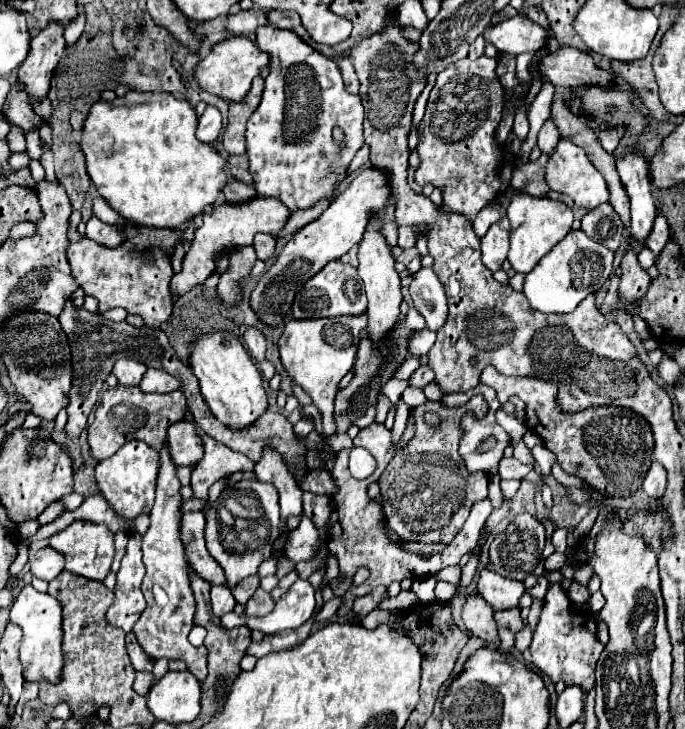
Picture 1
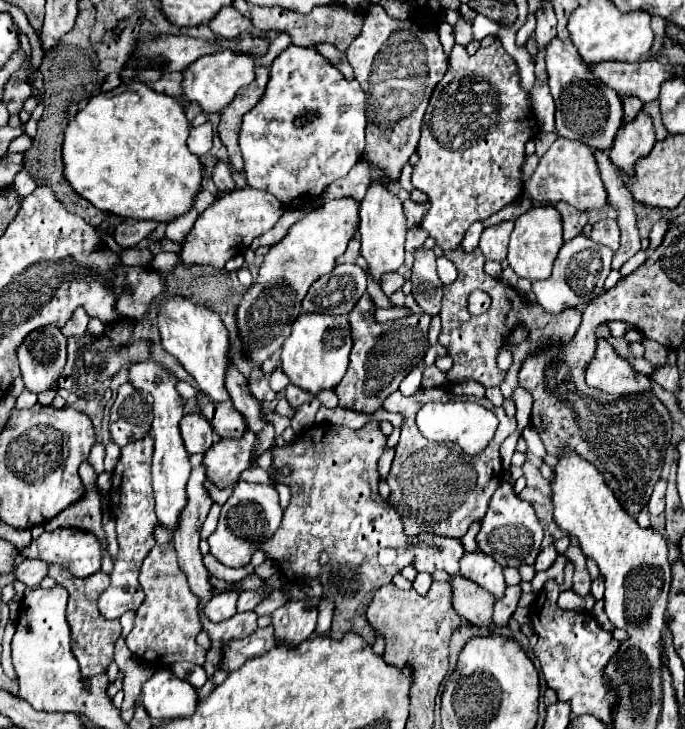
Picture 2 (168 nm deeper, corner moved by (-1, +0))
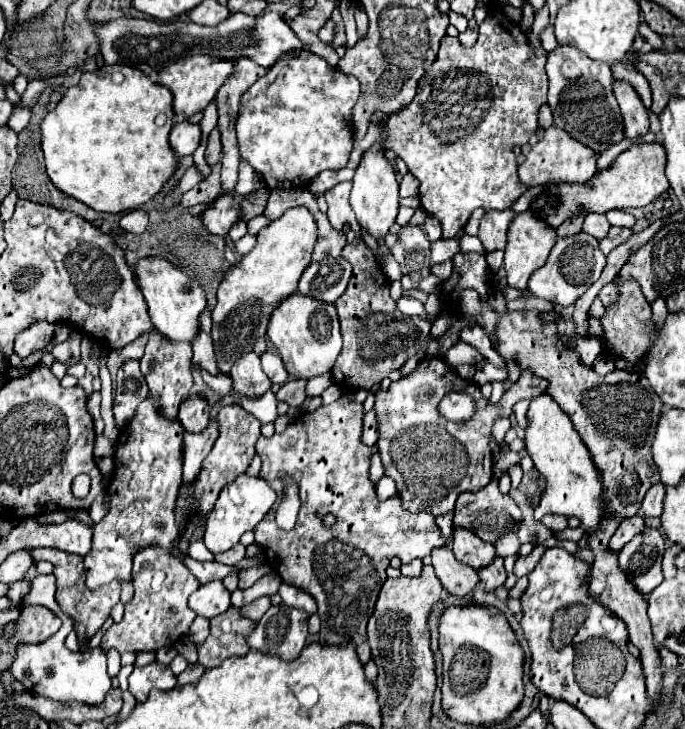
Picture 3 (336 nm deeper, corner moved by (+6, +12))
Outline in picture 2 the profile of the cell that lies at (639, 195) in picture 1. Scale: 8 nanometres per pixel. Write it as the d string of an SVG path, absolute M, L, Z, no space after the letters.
M643 110L631 120L625 122L621 126L621 130L617 132L615 144L609 152L611 162L621 168L625 174L633 172L633 166L639 158L643 158L647 152L651 152L653 144L655 144L655 128L653 122L649 118L649 114L645 114Z

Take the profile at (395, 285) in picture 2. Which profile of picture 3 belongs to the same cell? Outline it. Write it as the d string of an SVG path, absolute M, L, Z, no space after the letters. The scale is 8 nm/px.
M340 182L334 188L330 188L330 190L324 192L324 198L328 202L326 216L328 216L330 224L334 224L336 230L340 230L340 222L346 222L346 228L348 230L354 230L356 238L360 240L362 238L360 236L360 228L358 228L358 222L354 220L354 212L350 208L350 204L348 204L350 186L352 186L350 182Z

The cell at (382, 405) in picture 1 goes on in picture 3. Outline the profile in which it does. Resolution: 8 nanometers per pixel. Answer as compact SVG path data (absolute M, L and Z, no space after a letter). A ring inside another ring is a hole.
M426 356L420 360L418 368L384 392L376 394L376 412L378 412L378 450L384 464L386 476L396 482L402 508L406 512L430 512L442 516L454 510L456 498L462 492L478 492L492 480L492 448L480 438L490 438L492 424L500 416L510 416L518 400L532 400L544 392L548 382L530 372L522 372L518 382L511 387L498 404L490 404L478 390L474 382L460 382L454 376L454 368L448 366L440 356ZM448 390L462 390L472 394L476 400L476 416L466 424L454 424L436 412L440 398Z

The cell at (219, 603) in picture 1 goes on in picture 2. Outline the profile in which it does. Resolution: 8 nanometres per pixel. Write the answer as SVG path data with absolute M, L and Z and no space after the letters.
M223 592L219 596L215 596L213 600L209 600L209 604L203 606L203 614L207 616L207 620L211 622L223 622L231 616L235 616L235 602L237 602L237 592Z

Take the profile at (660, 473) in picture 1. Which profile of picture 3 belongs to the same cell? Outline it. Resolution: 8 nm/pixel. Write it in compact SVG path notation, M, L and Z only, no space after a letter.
M662 482L654 484L648 494L644 496L642 502L642 510L646 516L660 516L662 514L662 504L664 504L664 496L666 496L666 486Z

